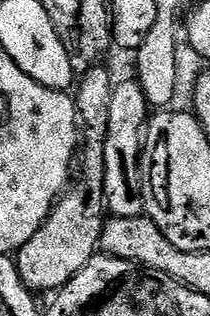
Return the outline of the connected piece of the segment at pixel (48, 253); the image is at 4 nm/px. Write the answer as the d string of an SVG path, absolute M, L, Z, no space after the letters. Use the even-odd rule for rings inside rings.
M103 64L95 66L77 82L79 94L74 95L74 100L75 108L79 111L79 125L82 127L81 165L78 167L77 177L70 183L66 193L56 201L43 227L17 251L19 279L32 292L62 290L95 257L103 241L105 136L109 132L109 104L113 100L113 81L111 82L111 74L105 67Z

